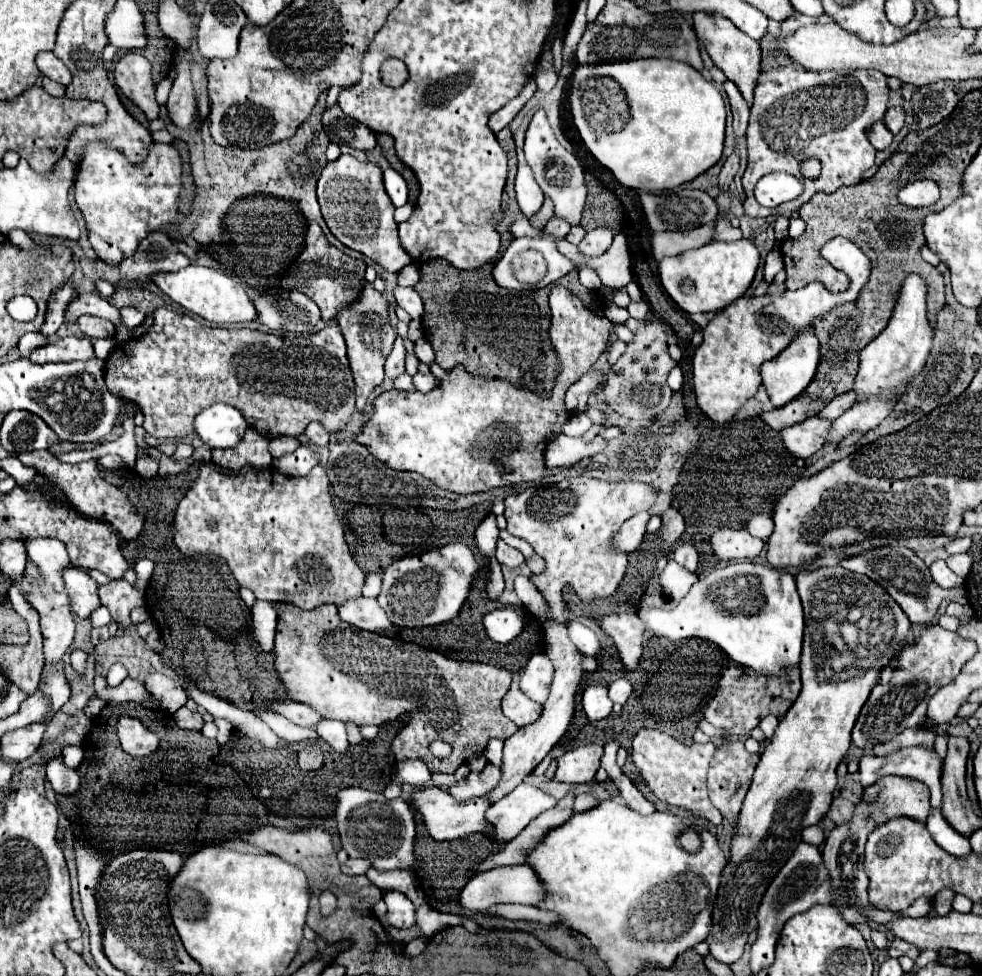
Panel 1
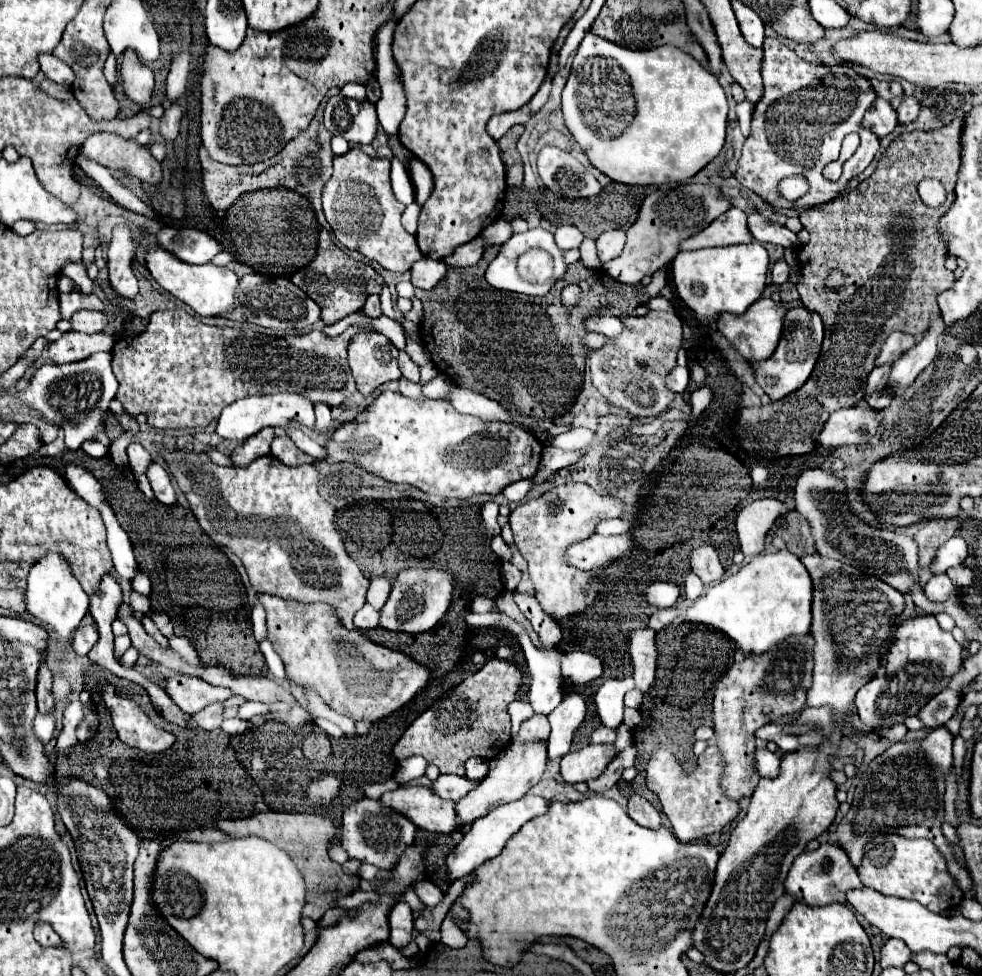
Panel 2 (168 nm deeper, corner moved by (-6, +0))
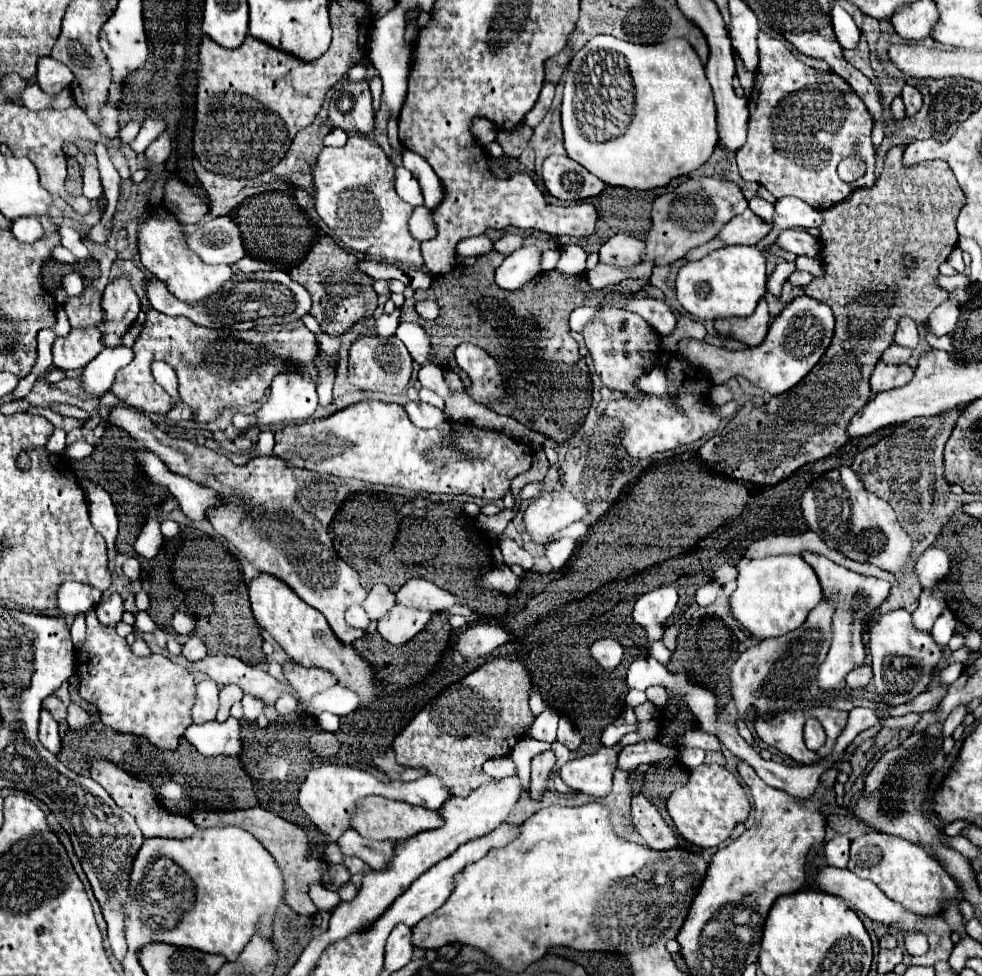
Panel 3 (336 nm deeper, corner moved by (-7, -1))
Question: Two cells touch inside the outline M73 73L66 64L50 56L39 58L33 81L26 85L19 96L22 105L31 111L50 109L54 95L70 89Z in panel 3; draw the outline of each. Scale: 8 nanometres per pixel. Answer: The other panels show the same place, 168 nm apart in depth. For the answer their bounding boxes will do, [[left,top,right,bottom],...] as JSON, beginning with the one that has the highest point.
[[33,56,73,96],[19,81,54,111]]

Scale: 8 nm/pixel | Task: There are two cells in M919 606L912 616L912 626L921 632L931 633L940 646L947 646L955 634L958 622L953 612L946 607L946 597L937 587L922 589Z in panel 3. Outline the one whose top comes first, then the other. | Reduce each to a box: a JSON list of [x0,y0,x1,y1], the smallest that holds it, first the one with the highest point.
[[912,587,946,633],[930,609,958,646]]

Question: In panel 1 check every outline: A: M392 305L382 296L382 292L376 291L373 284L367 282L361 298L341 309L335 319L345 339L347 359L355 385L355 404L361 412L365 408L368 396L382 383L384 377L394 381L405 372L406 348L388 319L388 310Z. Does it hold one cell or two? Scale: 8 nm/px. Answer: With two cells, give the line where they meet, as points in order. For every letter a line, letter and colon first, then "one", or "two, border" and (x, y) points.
A: two, border (397, 336), (384, 362), (385, 376)

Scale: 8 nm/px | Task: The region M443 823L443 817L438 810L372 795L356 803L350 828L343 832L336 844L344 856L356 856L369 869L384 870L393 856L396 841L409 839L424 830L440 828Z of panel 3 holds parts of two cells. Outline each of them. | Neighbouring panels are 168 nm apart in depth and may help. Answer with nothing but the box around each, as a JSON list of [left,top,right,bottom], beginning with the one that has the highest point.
[[350,796,444,842],[336,827,395,870]]

